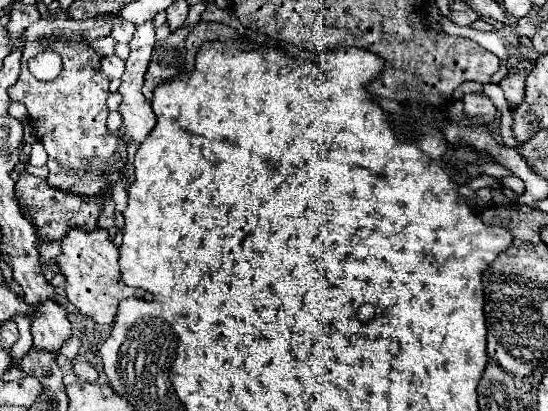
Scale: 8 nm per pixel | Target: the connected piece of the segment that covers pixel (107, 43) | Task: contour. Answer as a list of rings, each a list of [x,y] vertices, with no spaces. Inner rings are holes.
[[[102,37],[95,39],[90,46],[102,57],[115,53],[116,41],[112,38]]]

